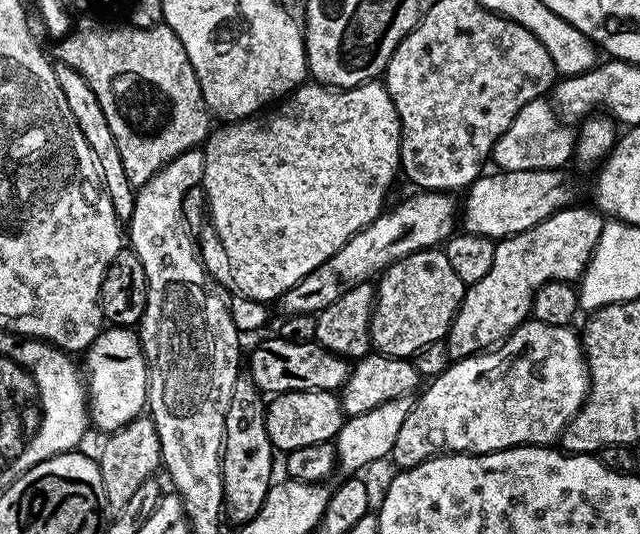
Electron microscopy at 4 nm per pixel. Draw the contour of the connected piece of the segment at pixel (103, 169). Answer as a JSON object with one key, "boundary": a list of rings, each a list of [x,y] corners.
{"boundary":[[[62,63],[55,65],[58,86],[62,86],[62,94],[70,105],[70,114],[74,114],[74,122],[78,122],[78,130],[82,130],[82,138],[94,150],[100,165],[100,177],[104,179],[104,188],[110,194],[114,214],[121,222],[132,219],[137,189],[133,188],[130,178],[126,178],[126,169],[122,167],[122,158],[118,158],[118,146],[114,142],[114,134],[110,134],[110,126],[106,123],[106,114],[102,114],[102,106],[98,106],[98,98],[94,98],[94,90],[86,86],[86,78],[78,74],[78,70],[70,70],[70,66]]]}

